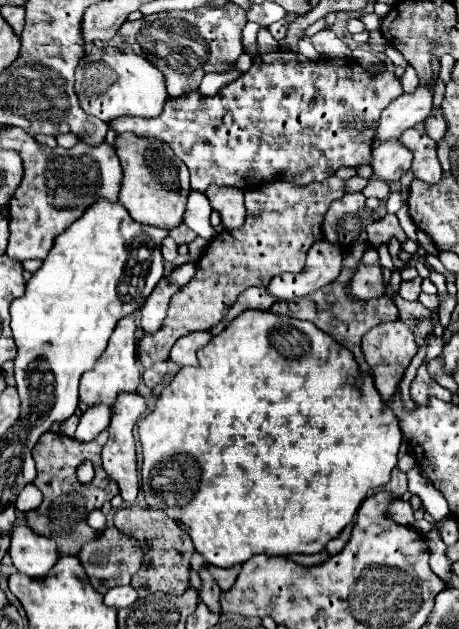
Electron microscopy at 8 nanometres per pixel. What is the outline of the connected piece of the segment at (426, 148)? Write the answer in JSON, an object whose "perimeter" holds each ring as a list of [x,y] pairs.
{"perimeter":[[[424,125],[410,127],[410,131],[402,133],[402,143],[414,153],[412,171],[416,179],[424,183],[438,183],[442,177],[442,167],[436,157],[436,143],[426,135]]]}

